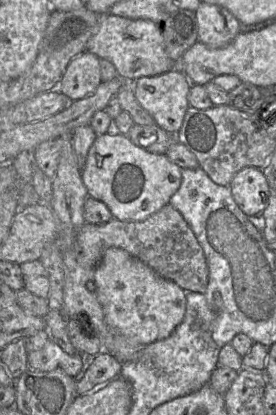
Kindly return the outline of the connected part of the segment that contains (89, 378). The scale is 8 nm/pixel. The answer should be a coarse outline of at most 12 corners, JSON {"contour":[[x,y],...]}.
{"contour":[[105,351],[89,358],[76,395],[120,377],[122,363]]}

